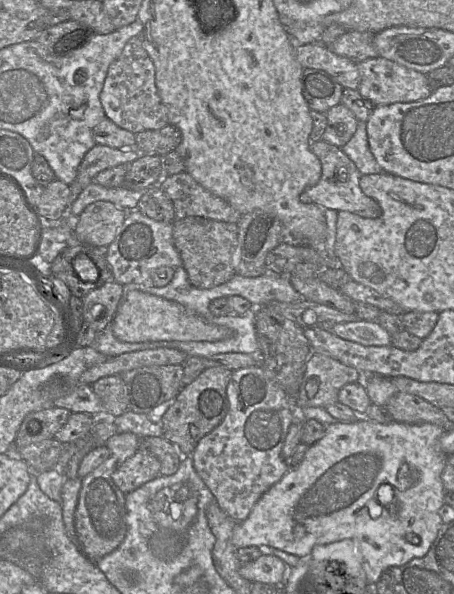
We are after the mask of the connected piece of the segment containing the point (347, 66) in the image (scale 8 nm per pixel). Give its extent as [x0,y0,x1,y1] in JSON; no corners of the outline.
[295,42,360,89]

